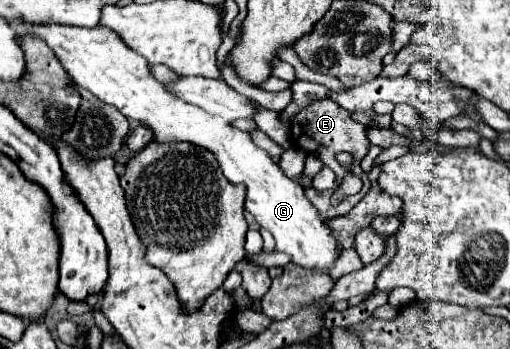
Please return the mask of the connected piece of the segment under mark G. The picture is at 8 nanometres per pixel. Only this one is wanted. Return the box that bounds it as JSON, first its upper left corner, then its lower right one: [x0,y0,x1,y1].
[16,22,340,274]

